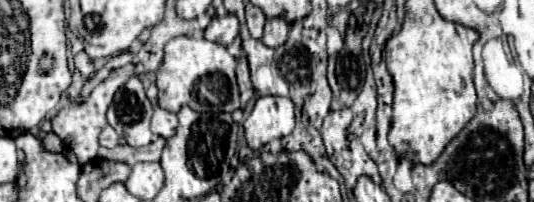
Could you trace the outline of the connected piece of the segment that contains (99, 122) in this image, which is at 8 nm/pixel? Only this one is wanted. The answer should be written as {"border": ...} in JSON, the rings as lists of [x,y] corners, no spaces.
{"border":[[[127,64],[125,68],[115,68],[111,70],[109,78],[103,80],[99,86],[95,86],[95,90],[91,92],[91,96],[87,98],[87,102],[75,106],[75,104],[69,104],[65,108],[61,108],[55,118],[51,120],[53,122],[53,132],[63,140],[63,144],[75,152],[77,156],[77,162],[83,166],[87,160],[93,160],[97,156],[97,150],[99,150],[99,132],[107,126],[107,120],[105,120],[105,112],[115,96],[115,92],[131,78],[135,76],[135,64]]]}

